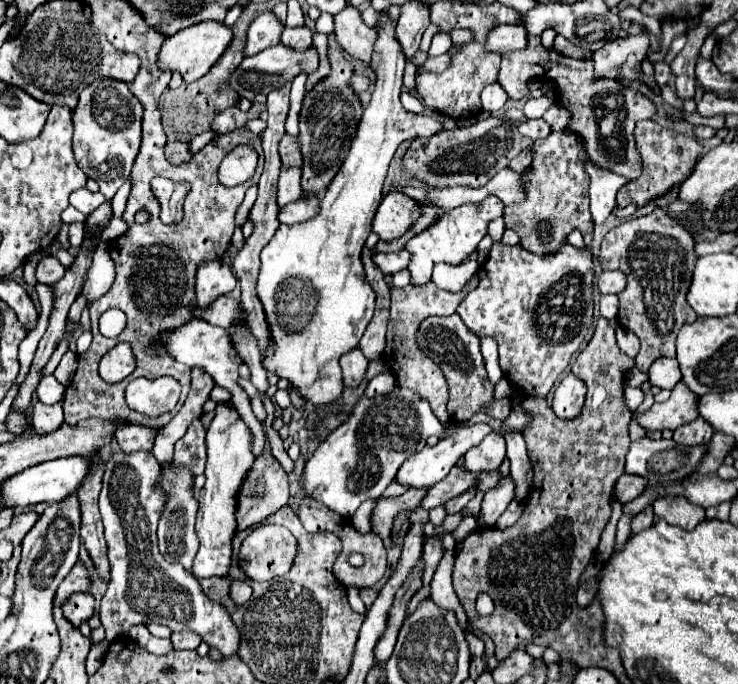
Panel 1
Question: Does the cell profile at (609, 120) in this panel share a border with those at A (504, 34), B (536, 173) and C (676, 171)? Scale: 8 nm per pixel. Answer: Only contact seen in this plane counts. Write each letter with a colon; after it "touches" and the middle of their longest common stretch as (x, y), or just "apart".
A: touches (518, 50)
B: touches (582, 139)
C: touches (636, 146)

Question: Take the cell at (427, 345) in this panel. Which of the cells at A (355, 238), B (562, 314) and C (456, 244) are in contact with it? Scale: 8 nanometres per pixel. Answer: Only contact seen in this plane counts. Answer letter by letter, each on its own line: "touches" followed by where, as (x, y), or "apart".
A: apart
B: touches (467, 325)
C: apart

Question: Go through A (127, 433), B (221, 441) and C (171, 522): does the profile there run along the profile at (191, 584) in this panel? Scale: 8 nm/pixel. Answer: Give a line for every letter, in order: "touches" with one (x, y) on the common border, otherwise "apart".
A: touches (136, 451)
B: touches (193, 575)
C: touches (159, 521)

